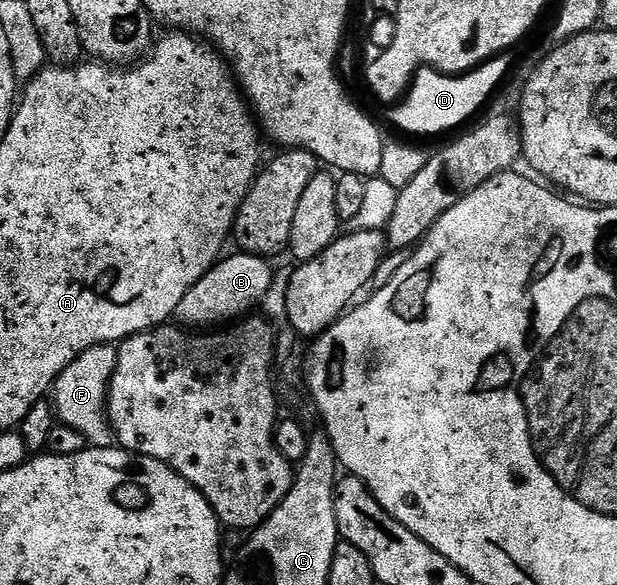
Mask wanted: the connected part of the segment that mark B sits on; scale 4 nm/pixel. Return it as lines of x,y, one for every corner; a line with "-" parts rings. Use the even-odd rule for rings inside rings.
238,251
235,254
235,257
223,256
213,269
209,269
190,288
188,295
180,299
176,314
179,326
222,327
227,323
237,322
254,311
249,311
249,309
256,308
269,295
270,288
274,285
274,273
270,270
271,262
267,258
257,257
250,253

